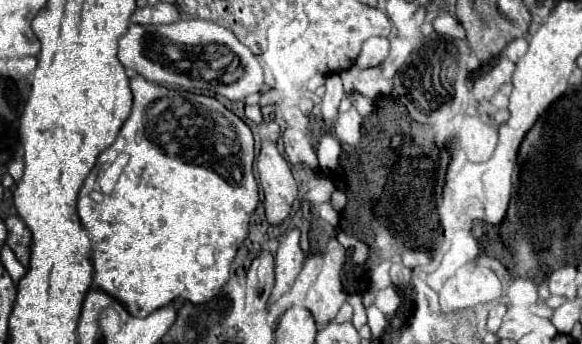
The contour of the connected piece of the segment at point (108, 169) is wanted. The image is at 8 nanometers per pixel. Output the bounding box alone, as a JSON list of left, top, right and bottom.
[77,75,259,317]

